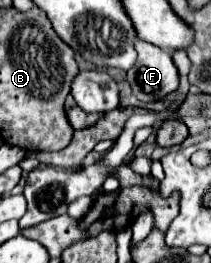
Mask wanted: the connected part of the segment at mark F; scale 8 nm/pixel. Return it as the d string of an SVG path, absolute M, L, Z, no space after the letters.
M137 40L133 48L137 52L137 62L127 70L127 82L133 88L133 96L141 102L155 102L175 92L179 74L171 54L141 40Z

